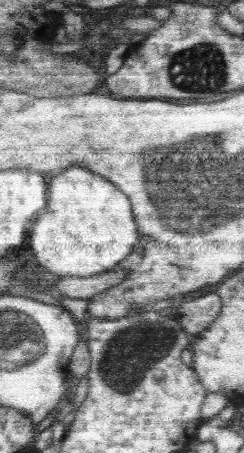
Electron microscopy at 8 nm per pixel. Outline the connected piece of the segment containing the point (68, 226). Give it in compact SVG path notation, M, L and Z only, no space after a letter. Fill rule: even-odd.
M67 166L60 174L49 177L48 204L38 214L38 220L28 233L27 249L36 257L39 267L46 269L59 278L86 278L110 272L116 269L120 262L129 256L138 240L139 224L134 222L130 212L130 200L122 194L112 182L100 178L99 174L92 174L80 166Z

